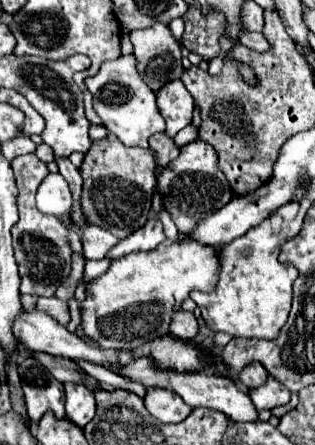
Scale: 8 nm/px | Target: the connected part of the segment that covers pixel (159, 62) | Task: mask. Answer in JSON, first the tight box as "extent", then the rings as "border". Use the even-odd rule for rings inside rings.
{"extent":[130,24,184,92],"border":[[[152,24],[150,28],[134,30],[130,32],[130,42],[134,46],[138,74],[152,92],[178,80],[184,72],[180,44],[174,40],[168,26]]]}

